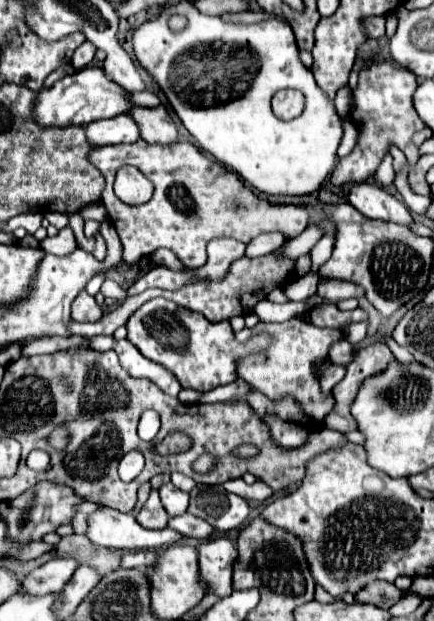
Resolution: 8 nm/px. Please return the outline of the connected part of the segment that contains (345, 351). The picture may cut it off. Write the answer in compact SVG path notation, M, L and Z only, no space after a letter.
M346 339L334 343L329 350L329 358L333 364L346 366L354 357L352 344Z

